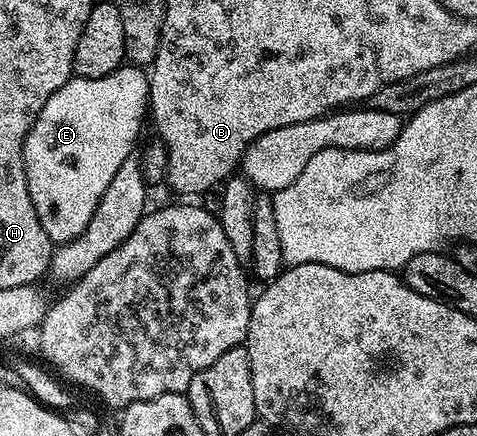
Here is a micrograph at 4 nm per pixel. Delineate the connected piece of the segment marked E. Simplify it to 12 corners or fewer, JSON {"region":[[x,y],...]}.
{"region":[[149,76],[70,78],[25,138],[55,244],[87,228],[134,153]]}

